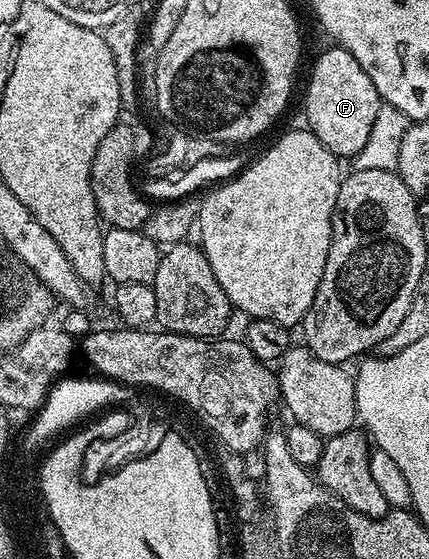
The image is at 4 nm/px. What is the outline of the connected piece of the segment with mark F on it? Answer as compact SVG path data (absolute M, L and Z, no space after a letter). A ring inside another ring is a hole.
M334 45L326 52L318 54L313 60L313 72L309 75L309 84L305 87L305 119L308 130L313 132L319 141L332 155L338 157L355 157L363 145L367 145L367 137L371 137L371 125L375 125L375 117L381 114L382 102L375 85L371 85L371 77L347 53L347 49Z

